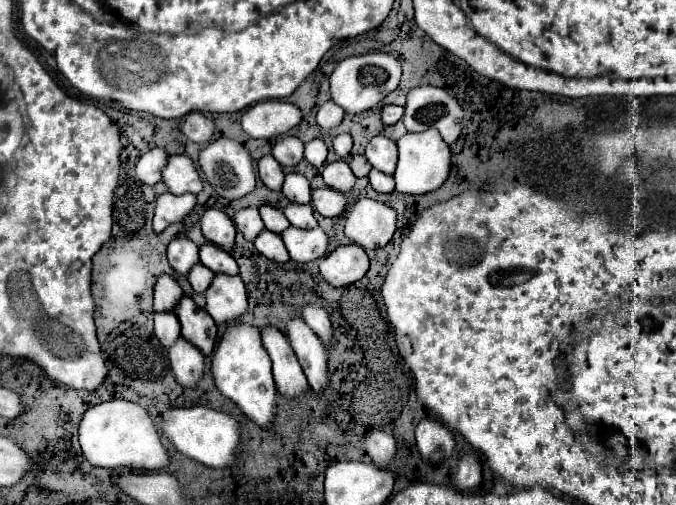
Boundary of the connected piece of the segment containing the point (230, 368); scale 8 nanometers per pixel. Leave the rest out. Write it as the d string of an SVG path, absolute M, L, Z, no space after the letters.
M232 325L220 339L212 357L212 375L218 391L232 399L256 425L272 433L276 415L276 387L272 381L272 361L260 343L260 331L250 325Z

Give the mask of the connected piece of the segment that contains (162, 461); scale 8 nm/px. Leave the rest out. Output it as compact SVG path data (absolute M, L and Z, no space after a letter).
M114 399L90 407L80 421L78 433L82 453L94 467L114 471L158 471L168 465L168 449L162 445L162 437L150 413L136 403Z

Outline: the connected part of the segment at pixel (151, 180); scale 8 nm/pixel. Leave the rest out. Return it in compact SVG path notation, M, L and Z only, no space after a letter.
M154 147L148 153L144 153L138 159L138 165L136 165L138 179L142 183L146 183L146 185L156 185L162 179L162 169L164 169L168 157L170 155L164 149L160 149L160 147Z

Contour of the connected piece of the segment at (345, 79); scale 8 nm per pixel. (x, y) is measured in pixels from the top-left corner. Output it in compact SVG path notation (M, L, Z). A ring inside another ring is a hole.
M368 53L358 57L342 59L334 73L330 75L330 97L340 105L346 113L356 115L374 109L388 93L398 87L400 81L400 63L388 53Z

